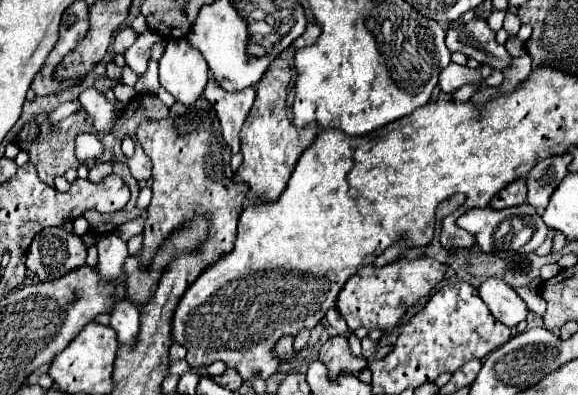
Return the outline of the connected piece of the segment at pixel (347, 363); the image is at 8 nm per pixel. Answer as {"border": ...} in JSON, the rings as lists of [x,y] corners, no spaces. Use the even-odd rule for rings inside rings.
{"border":[[[346,335],[330,337],[324,343],[320,347],[320,361],[326,365],[330,379],[334,379],[340,373],[360,373],[367,366],[367,360],[364,356],[356,357],[350,353]]]}

